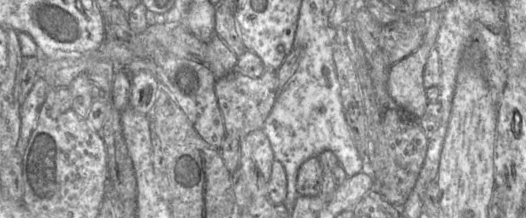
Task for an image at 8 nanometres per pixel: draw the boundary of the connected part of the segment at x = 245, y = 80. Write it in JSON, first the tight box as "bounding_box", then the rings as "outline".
{"bounding_box":[215,70,278,139],"outline":[[[233,70],[215,82],[215,95],[226,134],[238,139],[263,128],[278,94],[276,72],[265,70],[258,77],[246,76]]]}

